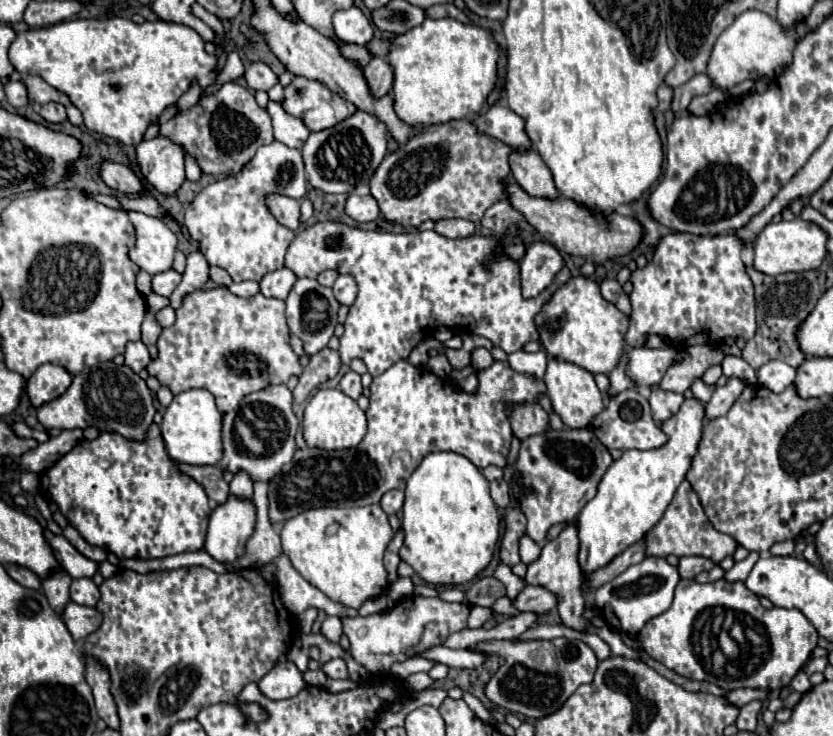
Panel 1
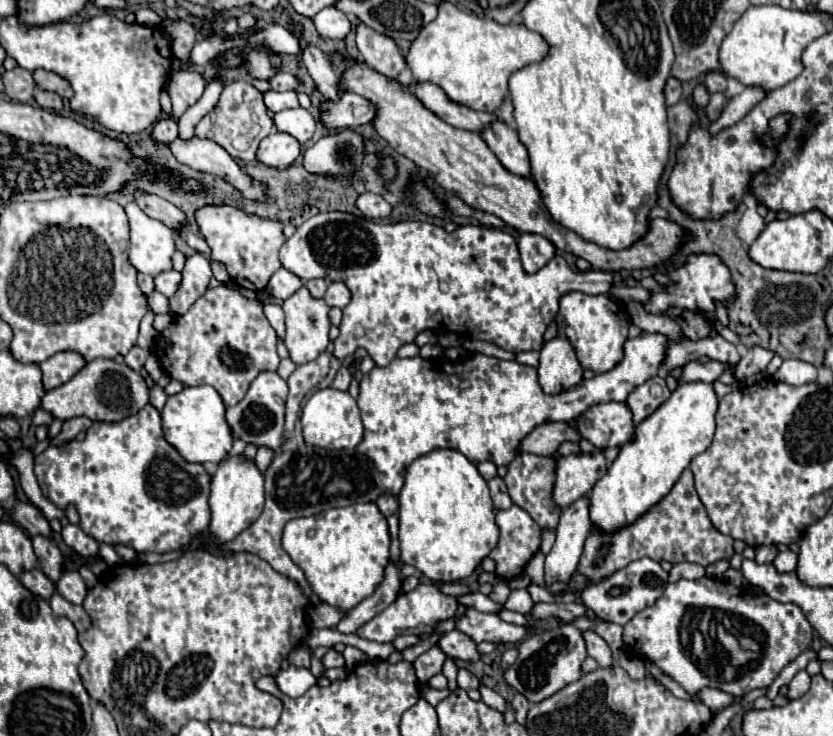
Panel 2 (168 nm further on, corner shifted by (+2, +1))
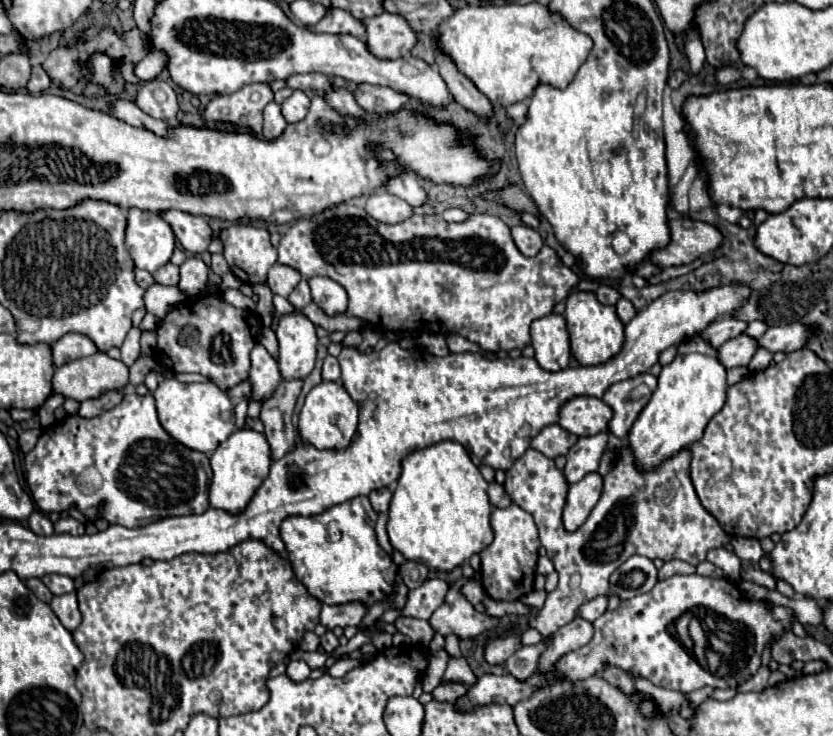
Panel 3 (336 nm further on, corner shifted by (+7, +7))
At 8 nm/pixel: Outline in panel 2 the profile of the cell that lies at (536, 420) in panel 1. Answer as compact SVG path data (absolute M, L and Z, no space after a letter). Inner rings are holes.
M546 422L536 426L530 434L526 434L520 442L520 448L524 452L532 452L538 456L550 456L558 450L560 442L574 440L578 442L578 434L574 428L570 428L566 422Z

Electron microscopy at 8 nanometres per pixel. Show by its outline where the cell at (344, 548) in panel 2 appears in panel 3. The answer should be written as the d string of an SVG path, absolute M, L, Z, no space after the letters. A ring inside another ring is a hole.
M367 496L351 498L317 516L289 516L283 520L281 538L285 542L285 550L289 554L293 572L303 582L307 592L315 596L321 604L335 606L335 604L347 604L347 602L363 602L365 606L373 606L375 602L381 602L383 598L393 594L397 564L377 544L375 520L377 520L377 512L371 508Z

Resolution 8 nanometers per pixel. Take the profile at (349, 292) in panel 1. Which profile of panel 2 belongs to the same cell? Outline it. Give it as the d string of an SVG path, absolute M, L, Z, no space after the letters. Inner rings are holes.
M330 282L328 284L326 296L324 296L324 300L326 300L328 306L344 308L344 306L348 306L350 298L352 298L352 294L350 294L350 290L348 290L348 286L344 282Z

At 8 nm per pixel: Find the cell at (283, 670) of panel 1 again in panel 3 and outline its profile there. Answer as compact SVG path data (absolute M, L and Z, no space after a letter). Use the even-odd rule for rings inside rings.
M293 660L293 662L289 662L289 666L287 666L287 674L289 674L295 682L307 680L307 678L309 678L309 672L311 672L311 668L307 666L305 660Z

